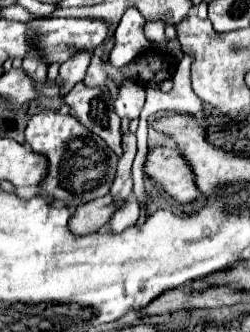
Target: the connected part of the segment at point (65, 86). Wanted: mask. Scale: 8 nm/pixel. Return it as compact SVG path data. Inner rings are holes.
M83 50L83 52L77 52L73 58L69 58L69 62L61 64L61 70L59 70L61 94L69 92L69 88L73 88L73 84L77 84L85 78L91 56L93 56L93 50Z

